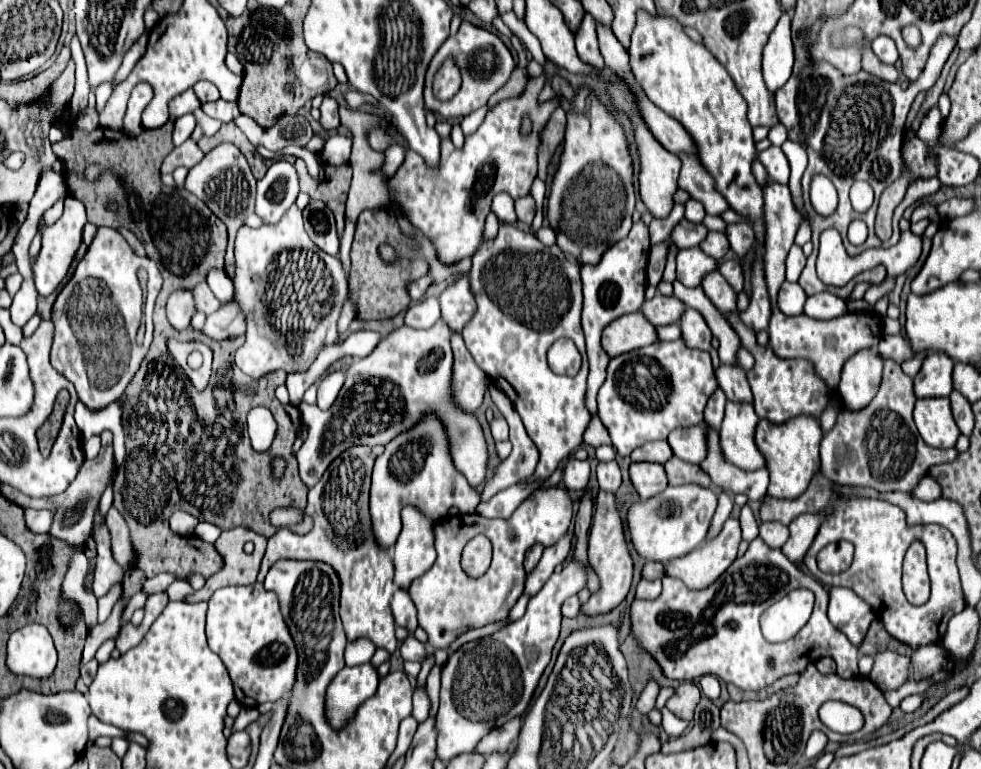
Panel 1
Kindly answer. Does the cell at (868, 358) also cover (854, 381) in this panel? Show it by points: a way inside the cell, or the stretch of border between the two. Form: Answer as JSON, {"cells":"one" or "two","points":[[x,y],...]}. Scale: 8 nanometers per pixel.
{"cells":"one","points":[[860,370]]}

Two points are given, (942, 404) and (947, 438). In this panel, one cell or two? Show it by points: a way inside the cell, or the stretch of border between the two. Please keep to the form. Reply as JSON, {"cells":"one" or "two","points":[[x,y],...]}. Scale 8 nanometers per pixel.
{"cells":"one","points":[[941,420]]}

